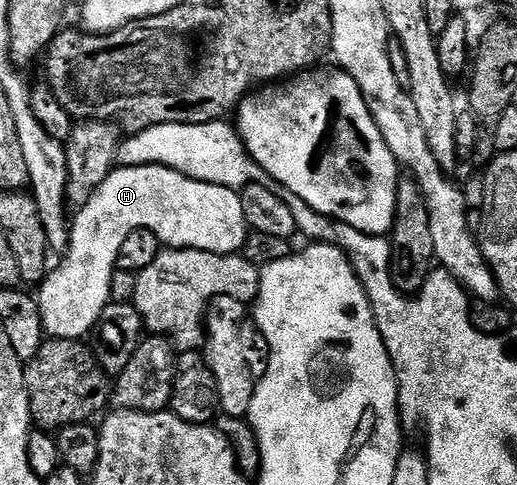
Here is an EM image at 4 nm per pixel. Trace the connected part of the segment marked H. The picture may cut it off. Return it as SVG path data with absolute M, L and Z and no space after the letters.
M156 165L119 166L77 210L78 216L72 219L70 250L36 291L45 334L56 339L85 340L86 334L97 328L106 304L111 302L112 277L120 245L128 233L143 227L156 233L159 244L171 248L236 255L243 250L248 232L242 197L235 188L196 181Z

